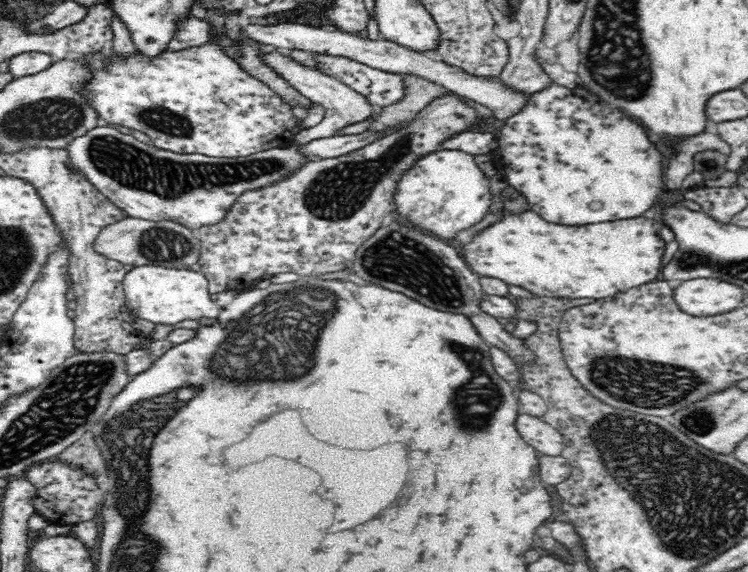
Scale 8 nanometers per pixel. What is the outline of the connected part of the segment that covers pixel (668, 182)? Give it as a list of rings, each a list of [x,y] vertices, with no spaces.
[[[702,132],[698,136],[686,136],[678,138],[678,142],[670,142],[670,164],[666,172],[664,184],[667,189],[676,190],[681,188],[686,180],[686,174],[694,172],[693,157],[698,152],[716,150],[728,157],[731,154],[730,145],[715,133]]]

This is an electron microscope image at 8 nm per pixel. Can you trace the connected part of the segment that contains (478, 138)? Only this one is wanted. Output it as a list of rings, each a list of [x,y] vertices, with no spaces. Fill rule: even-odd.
[[[464,131],[450,140],[442,142],[444,150],[462,150],[472,157],[476,155],[492,155],[497,147],[495,135],[488,132]]]

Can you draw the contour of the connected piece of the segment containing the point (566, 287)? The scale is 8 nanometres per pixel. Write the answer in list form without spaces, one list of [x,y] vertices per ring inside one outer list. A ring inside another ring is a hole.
[[[526,210],[516,216],[508,214],[496,224],[480,230],[470,242],[462,244],[462,252],[463,259],[479,277],[500,278],[507,285],[520,286],[538,297],[606,298],[658,278],[662,266],[660,260],[665,251],[665,242],[660,238],[661,228],[662,224],[648,218],[600,222],[590,226],[562,226],[546,222],[536,212]]]

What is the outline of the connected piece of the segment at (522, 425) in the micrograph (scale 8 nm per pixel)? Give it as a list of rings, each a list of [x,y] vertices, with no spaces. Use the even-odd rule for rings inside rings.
[[[519,414],[516,422],[522,438],[533,446],[539,455],[560,456],[562,454],[563,436],[550,423],[530,414]]]

